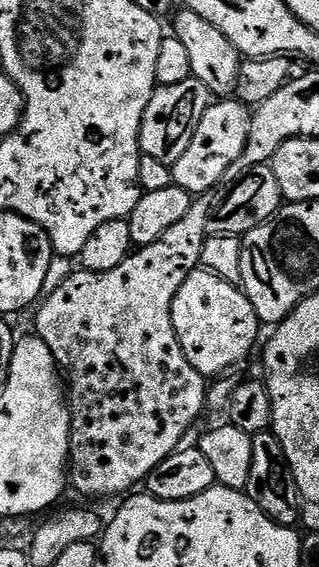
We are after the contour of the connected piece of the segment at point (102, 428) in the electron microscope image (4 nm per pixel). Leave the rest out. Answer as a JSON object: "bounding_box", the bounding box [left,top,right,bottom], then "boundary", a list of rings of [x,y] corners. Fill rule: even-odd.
{"bounding_box":[34,196,213,497],"boundary":[[[196,196],[192,200],[185,219],[181,219],[173,227],[169,227],[169,231],[165,231],[165,235],[161,235],[161,239],[157,239],[157,243],[149,243],[136,248],[123,260],[121,267],[113,267],[113,271],[105,271],[104,273],[78,271],[79,273],[73,274],[72,277],[65,278],[55,290],[52,288],[42,298],[41,304],[34,310],[34,313],[36,312],[34,332],[45,343],[45,347],[49,347],[49,351],[53,351],[53,359],[59,367],[60,374],[65,378],[65,389],[69,394],[69,408],[71,410],[69,485],[72,490],[75,488],[77,492],[84,493],[87,497],[115,497],[118,493],[130,494],[134,490],[131,488],[138,481],[139,484],[146,482],[149,471],[153,471],[153,467],[157,467],[157,463],[161,463],[161,459],[165,459],[172,451],[184,444],[183,436],[190,431],[191,424],[202,415],[203,409],[208,408],[208,382],[195,370],[193,363],[189,363],[189,359],[185,359],[185,351],[181,351],[181,343],[173,331],[171,304],[177,295],[177,291],[181,291],[181,283],[185,283],[185,279],[193,270],[200,268],[201,251],[209,236],[207,220],[211,214],[212,204],[213,201],[210,196]]]}

